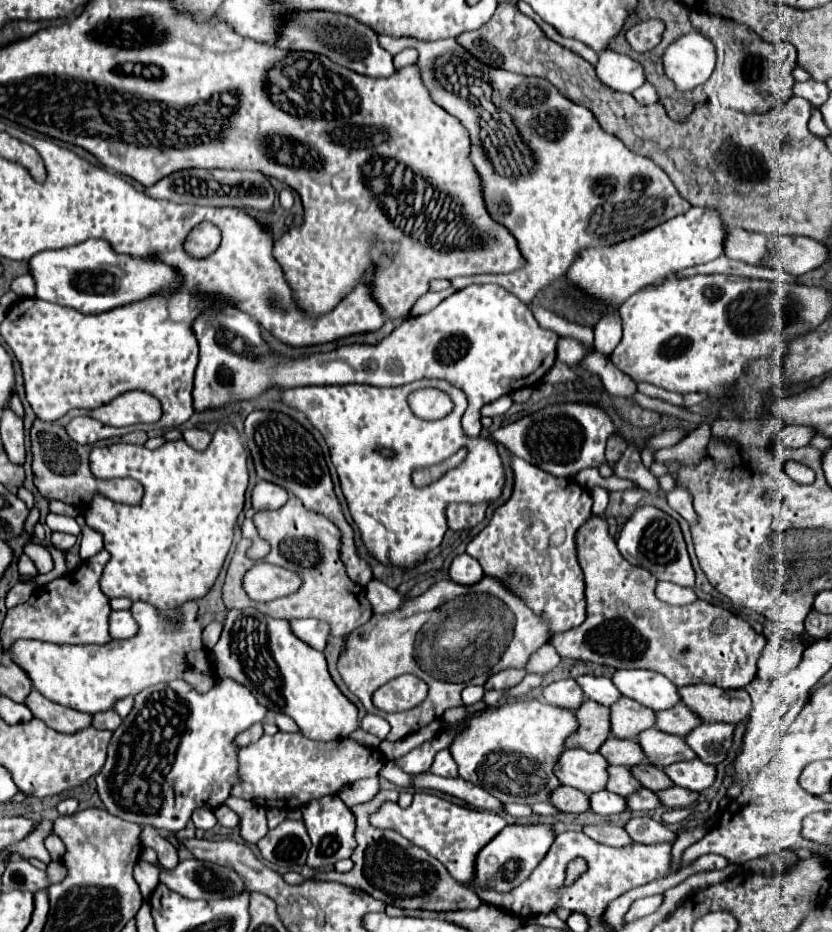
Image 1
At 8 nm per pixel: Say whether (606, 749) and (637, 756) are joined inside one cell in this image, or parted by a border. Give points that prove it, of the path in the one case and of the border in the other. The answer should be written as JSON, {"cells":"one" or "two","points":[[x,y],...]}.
{"cells":"one","points":[[622,748]]}

